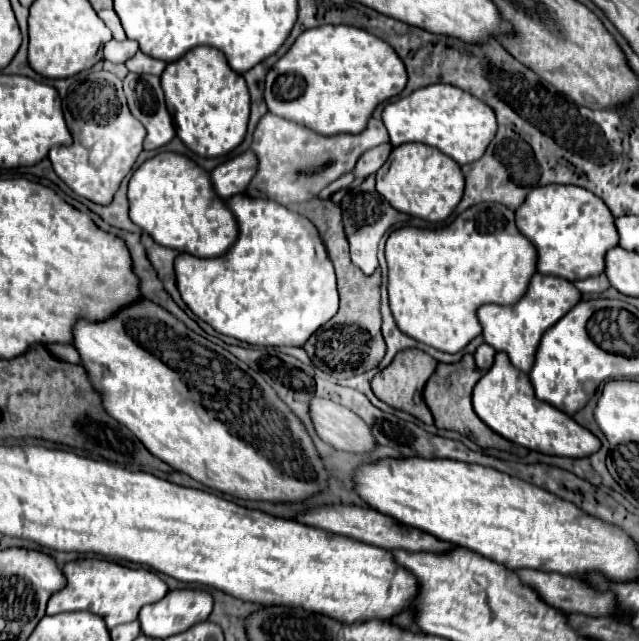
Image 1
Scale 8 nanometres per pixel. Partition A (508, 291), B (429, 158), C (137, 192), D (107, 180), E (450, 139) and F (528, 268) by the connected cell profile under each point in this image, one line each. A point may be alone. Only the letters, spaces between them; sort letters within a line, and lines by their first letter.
A F
B
C
D
E

